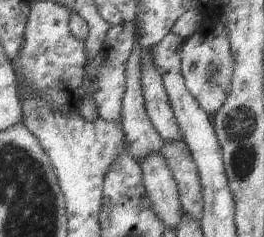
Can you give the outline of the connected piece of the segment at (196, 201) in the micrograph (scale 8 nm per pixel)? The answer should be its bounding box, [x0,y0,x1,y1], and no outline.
[160,139,205,221]

